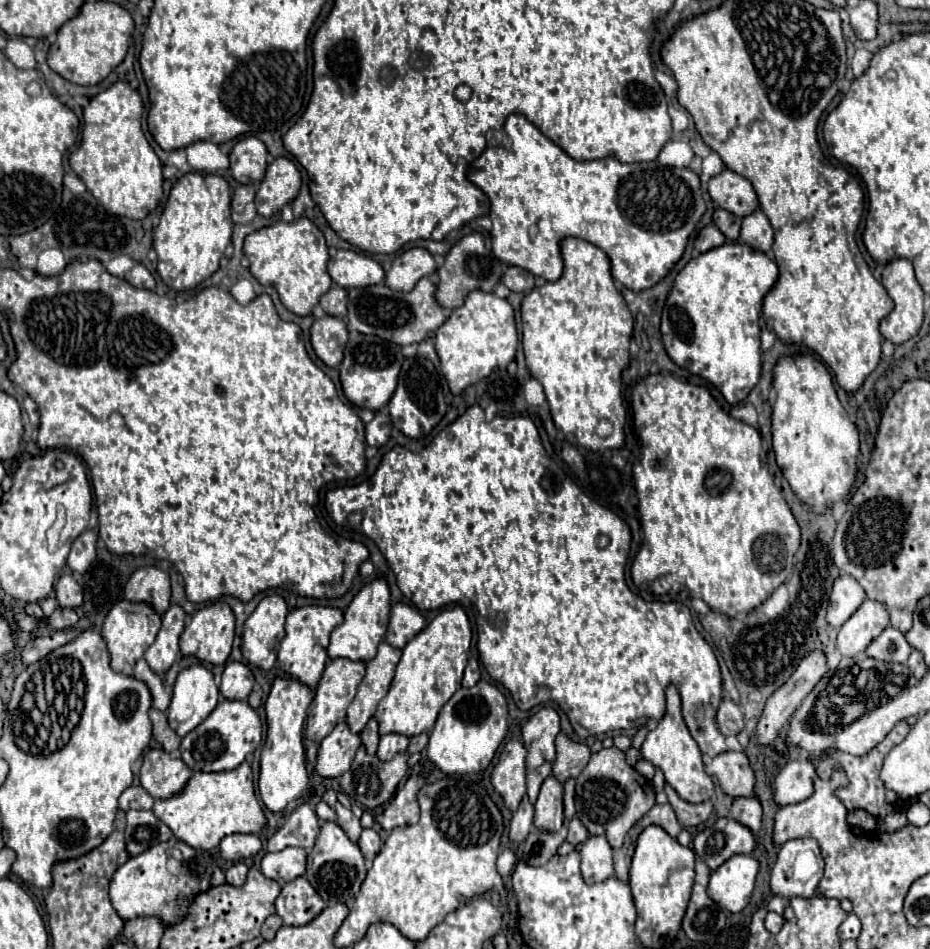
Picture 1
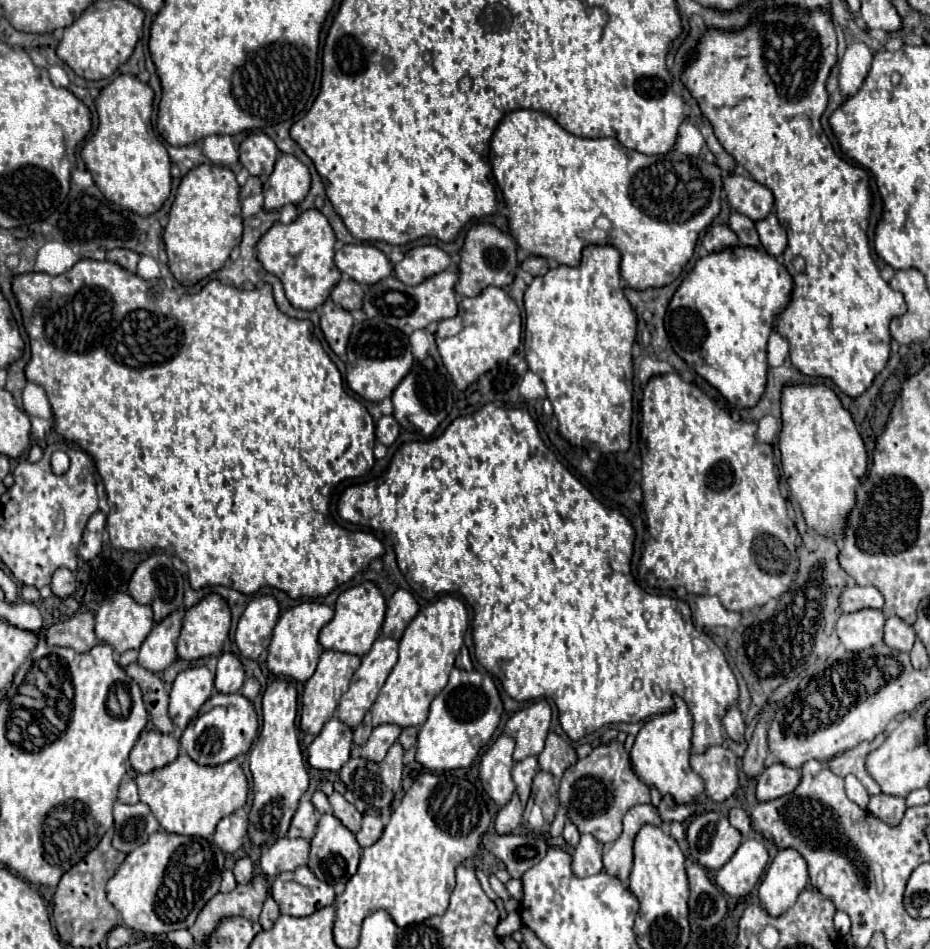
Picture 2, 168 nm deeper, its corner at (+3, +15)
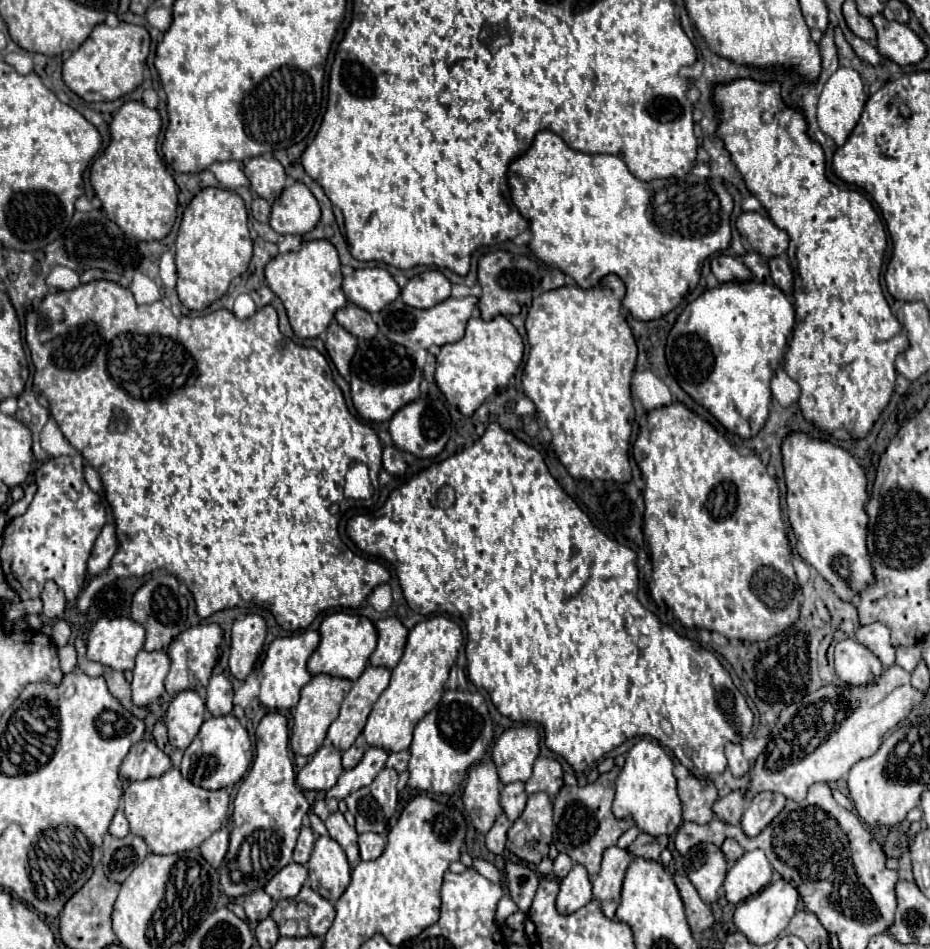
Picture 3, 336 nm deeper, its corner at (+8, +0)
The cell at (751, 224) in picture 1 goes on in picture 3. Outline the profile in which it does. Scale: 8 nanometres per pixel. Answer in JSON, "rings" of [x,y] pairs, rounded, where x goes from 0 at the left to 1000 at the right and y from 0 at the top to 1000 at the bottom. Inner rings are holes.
{"rings":[[[833,271],[833,273],[827,273],[827,283],[829,283],[831,300],[838,302],[842,309],[851,311],[853,309],[853,292],[855,292],[851,279],[844,273]]]}

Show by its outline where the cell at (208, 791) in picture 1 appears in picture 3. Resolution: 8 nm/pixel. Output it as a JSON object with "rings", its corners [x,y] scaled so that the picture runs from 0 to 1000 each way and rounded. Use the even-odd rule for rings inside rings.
{"rings":[[[182,810],[171,819],[141,823],[132,836],[132,855],[141,878],[149,880],[167,901],[184,901],[214,893],[227,876],[233,876],[246,852],[246,836],[242,831],[223,834],[197,821],[192,810]]]}

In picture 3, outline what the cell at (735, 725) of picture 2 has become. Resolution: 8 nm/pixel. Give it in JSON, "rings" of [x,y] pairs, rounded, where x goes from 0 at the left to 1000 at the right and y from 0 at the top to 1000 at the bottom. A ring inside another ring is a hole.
{"rings":[[[784,783],[784,785],[780,787],[780,796],[782,796],[784,812],[788,815],[788,819],[799,819],[799,817],[805,812],[805,804],[803,804],[803,800],[801,800],[799,793],[797,793],[797,785]]]}

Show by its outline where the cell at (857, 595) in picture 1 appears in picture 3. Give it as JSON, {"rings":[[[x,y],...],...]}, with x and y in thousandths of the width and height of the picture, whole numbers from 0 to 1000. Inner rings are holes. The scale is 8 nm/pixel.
{"rings":[[[937,656],[932,661],[926,661],[919,671],[926,680],[930,680],[947,697],[947,701],[952,705],[962,701],[962,682],[960,682],[960,678],[956,673],[956,665],[954,665],[954,661],[949,661],[949,656]]]}

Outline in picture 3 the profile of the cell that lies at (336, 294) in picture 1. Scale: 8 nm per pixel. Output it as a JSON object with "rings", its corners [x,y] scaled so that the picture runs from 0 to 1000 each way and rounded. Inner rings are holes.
{"rings":[[[375,319],[369,328],[365,328],[360,332],[362,340],[367,345],[371,345],[377,353],[388,355],[388,357],[401,357],[405,353],[405,340],[401,338],[399,330],[390,328],[388,323],[382,323],[380,319]]]}

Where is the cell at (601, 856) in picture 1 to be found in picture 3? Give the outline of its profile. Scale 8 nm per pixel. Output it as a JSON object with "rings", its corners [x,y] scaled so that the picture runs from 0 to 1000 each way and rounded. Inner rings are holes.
{"rings":[[[618,911],[608,926],[603,926],[603,937],[599,941],[599,960],[605,964],[618,962],[635,949],[635,926],[627,914]]]}

